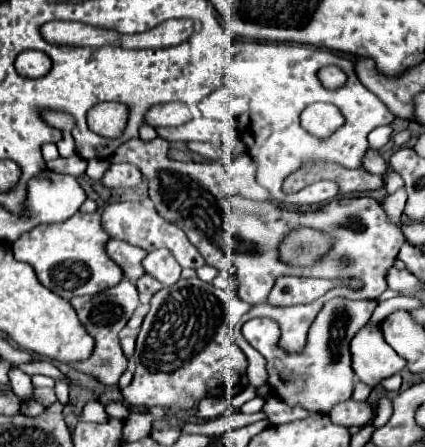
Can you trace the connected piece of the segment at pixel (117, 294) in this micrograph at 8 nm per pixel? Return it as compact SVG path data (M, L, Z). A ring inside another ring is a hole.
M122 279L118 285L106 289L102 293L98 293L98 295L92 295L92 297L88 297L88 295L86 297L74 297L70 303L76 309L78 319L82 323L88 321L88 325L84 325L84 327L88 329L88 333L96 341L92 355L88 359L84 359L84 361L72 363L72 367L76 367L78 371L82 371L84 375L94 377L102 385L118 385L118 379L126 371L126 365L128 365L128 359L122 353L122 347L120 347L120 341L118 341L118 333L128 323L128 319L132 317L132 313L136 311L138 303L140 303L138 301L136 285L130 283L128 279Z

